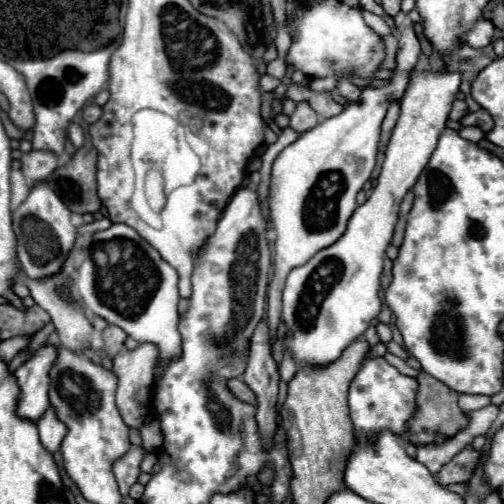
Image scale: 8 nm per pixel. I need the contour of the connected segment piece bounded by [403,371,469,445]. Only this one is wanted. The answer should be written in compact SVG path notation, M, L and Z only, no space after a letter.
M419 371L417 381L419 381L419 391L417 391L419 411L409 421L411 433L403 435L405 441L409 441L413 445L437 445L437 443L447 441L449 437L453 437L455 433L459 433L461 429L465 429L469 425L469 417L457 405L459 393L455 393L453 389L449 389L441 381L435 381L435 377L431 377L429 373L423 373L423 371Z

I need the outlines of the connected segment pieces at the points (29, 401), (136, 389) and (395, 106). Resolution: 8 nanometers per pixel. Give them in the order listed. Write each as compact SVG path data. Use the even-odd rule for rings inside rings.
M43 345L39 347L29 361L25 361L17 371L17 383L21 387L21 399L19 399L19 415L27 417L31 421L39 421L41 415L49 407L49 371L55 363L57 347L55 345Z
M141 343L133 351L125 349L123 353L119 353L113 359L113 373L119 379L119 383L117 383L117 409L129 427L139 429L145 421L145 415L149 413L149 403L151 403L149 399L151 399L151 387L153 387L153 379L155 379L157 357L159 357L159 349L155 349L155 345Z
M391 101L389 107L387 107L387 115L383 119L383 125L381 125L381 139L379 139L379 147L385 147L389 143L389 137L391 137L391 131L397 123L397 117L399 117L399 101Z

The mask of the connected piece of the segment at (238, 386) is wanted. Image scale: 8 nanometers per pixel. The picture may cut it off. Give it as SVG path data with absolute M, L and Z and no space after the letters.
M231 379L229 381L229 389L241 401L247 401L247 403L253 403L255 405L255 393L251 393L251 389L247 389L247 385L241 379Z

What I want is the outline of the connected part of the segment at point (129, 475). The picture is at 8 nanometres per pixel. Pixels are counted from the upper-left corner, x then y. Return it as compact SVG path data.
M131 445L131 449L115 461L113 465L113 473L117 477L117 483L119 483L119 491L123 497L129 495L129 487L133 483L137 483L137 477L139 477L139 465L141 465L141 459L143 459L145 451L141 445Z

